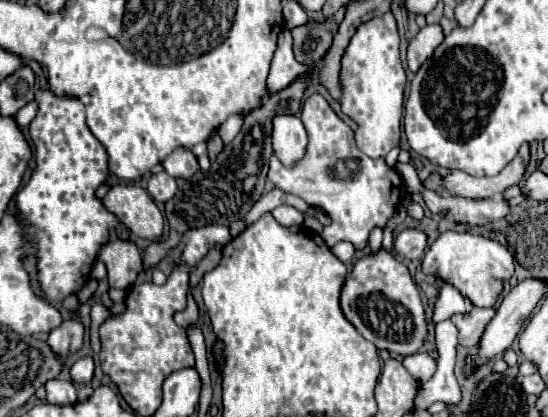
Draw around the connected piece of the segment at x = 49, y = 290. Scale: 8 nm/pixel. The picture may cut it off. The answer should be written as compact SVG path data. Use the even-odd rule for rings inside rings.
M50 90L36 92L38 114L30 122L28 134L34 146L36 168L30 182L16 194L16 220L24 232L24 258L30 248L36 248L38 258L38 288L48 298L48 302L62 302L66 296L76 294L90 278L90 270L98 258L98 250L108 242L110 230L120 224L120 220L108 212L102 200L96 198L96 190L108 180L108 154L102 142L86 126L86 106L74 96L56 96Z

